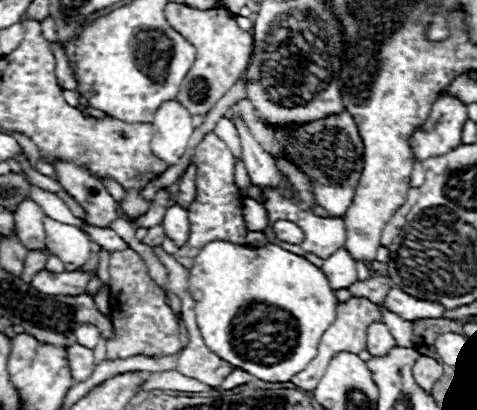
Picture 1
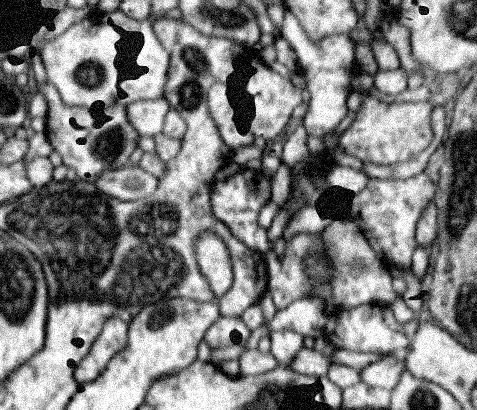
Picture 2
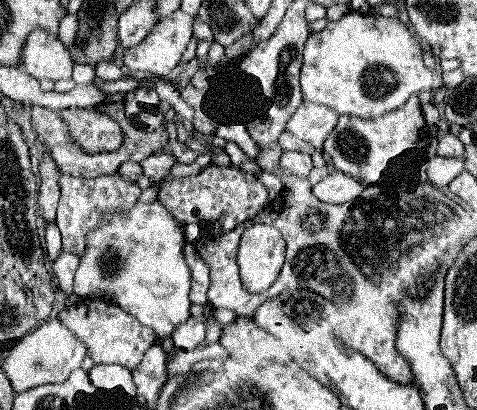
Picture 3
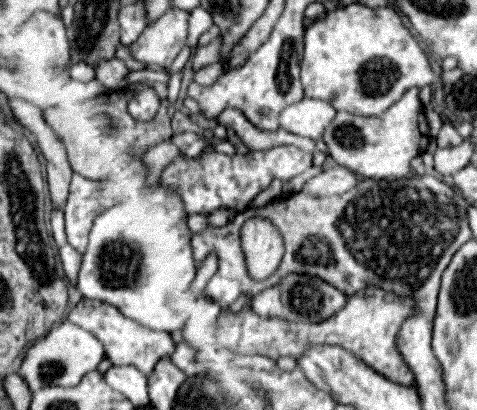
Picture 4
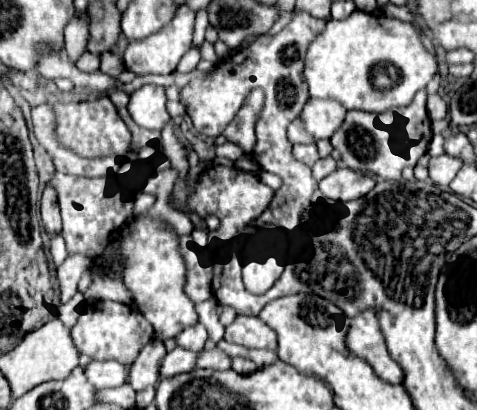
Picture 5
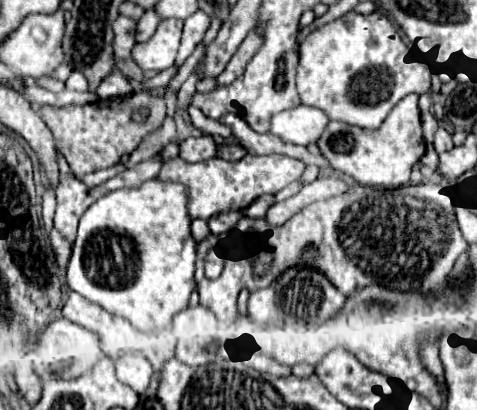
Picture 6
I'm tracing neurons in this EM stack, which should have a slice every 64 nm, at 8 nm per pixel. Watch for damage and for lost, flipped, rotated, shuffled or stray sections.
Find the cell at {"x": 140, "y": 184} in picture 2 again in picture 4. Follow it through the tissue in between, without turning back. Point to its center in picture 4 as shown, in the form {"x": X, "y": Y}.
{"x": 330, "y": 183}

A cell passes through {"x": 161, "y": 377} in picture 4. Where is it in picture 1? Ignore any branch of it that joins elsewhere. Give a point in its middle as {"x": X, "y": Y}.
{"x": 399, "y": 301}

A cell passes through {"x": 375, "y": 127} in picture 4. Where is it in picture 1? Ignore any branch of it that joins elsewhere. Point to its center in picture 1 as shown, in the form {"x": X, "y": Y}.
{"x": 223, "y": 54}

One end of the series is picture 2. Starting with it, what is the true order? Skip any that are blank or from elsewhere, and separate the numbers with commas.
2, 5, 3, 4, 6, 1

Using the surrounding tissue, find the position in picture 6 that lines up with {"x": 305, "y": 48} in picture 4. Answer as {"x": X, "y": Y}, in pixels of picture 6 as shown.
{"x": 303, "y": 54}

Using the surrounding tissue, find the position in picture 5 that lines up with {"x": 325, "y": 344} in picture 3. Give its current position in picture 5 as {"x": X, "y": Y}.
{"x": 322, "y": 349}

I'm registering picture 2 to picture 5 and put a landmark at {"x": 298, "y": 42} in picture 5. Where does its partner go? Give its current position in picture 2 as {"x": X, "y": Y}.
{"x": 178, "y": 42}

